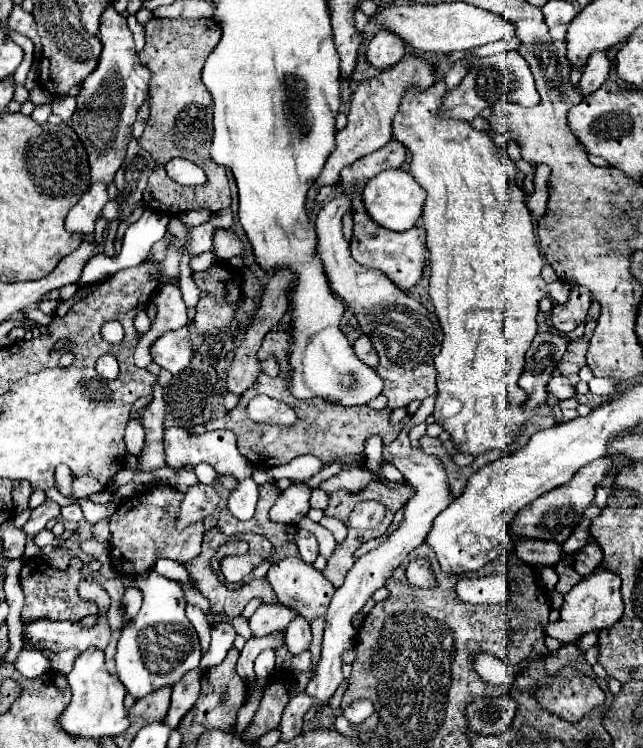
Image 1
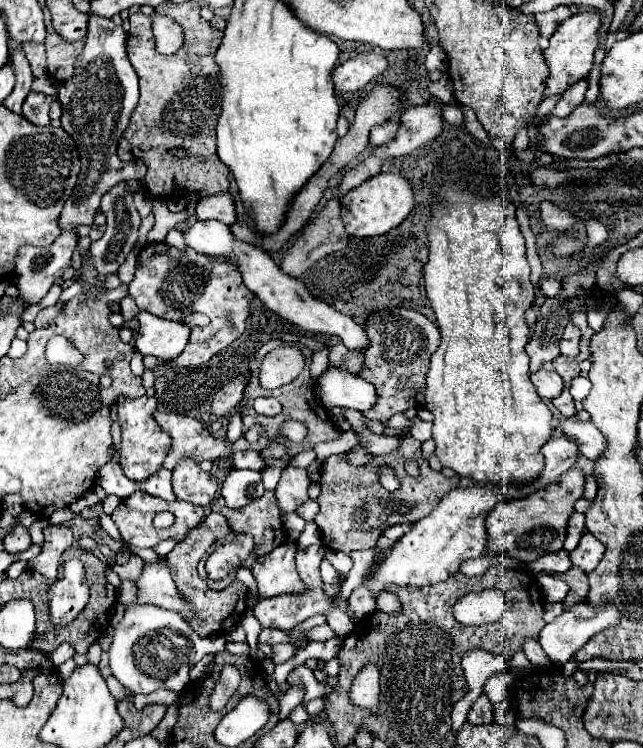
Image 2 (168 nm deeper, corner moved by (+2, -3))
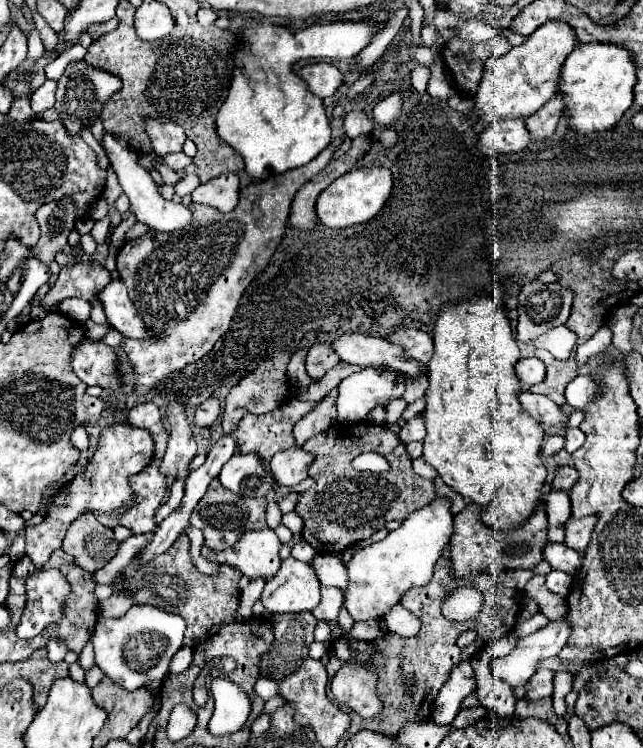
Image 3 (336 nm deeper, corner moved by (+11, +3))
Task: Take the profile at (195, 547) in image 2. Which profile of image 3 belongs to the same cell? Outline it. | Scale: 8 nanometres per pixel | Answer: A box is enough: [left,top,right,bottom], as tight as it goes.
[111,533,241,647]

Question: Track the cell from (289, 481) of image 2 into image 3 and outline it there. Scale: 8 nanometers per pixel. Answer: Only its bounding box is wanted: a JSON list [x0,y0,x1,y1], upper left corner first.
[269,447,313,485]

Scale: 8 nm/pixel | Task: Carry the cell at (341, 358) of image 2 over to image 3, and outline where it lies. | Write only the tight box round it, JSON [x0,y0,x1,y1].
[305,345,341,379]

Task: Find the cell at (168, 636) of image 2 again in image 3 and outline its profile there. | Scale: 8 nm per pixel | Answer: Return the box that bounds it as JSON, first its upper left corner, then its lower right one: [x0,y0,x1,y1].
[91,605,185,691]

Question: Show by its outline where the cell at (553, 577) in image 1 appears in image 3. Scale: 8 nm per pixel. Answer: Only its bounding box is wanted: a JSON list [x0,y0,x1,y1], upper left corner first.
[547,571,573,597]

